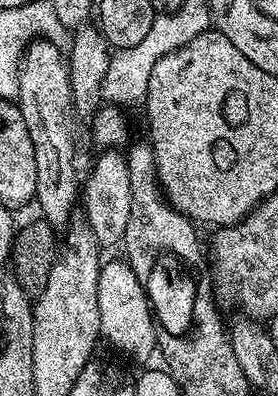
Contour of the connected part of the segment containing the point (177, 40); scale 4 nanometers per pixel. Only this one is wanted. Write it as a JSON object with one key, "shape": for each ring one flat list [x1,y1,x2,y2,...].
{"shape":[[158,16,155,17,152,29,136,48,119,50,110,59,110,66,102,78,102,93,107,99,131,98,132,101,141,103,148,92,148,80,152,80,152,68,156,68,156,62,168,52,179,50,188,40,192,40,197,34,203,34,211,29,212,22,206,18,178,18,182,16]]}

